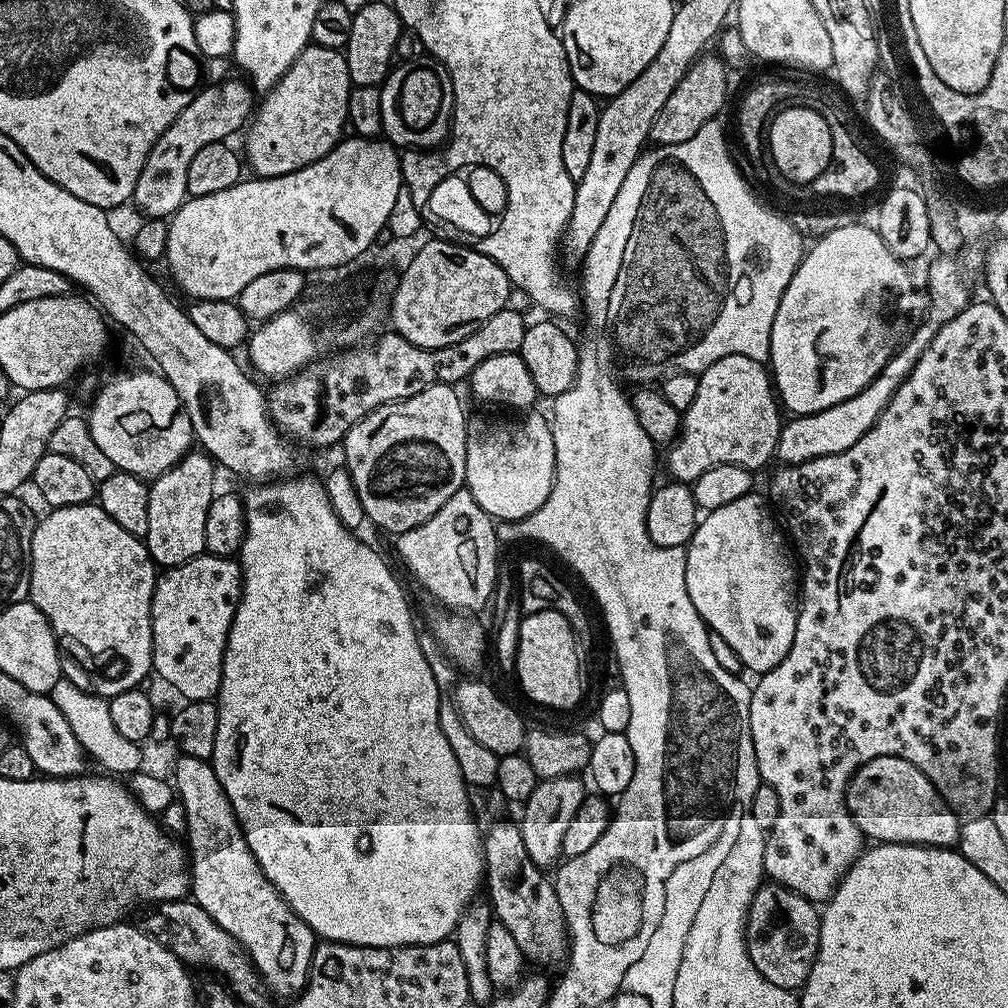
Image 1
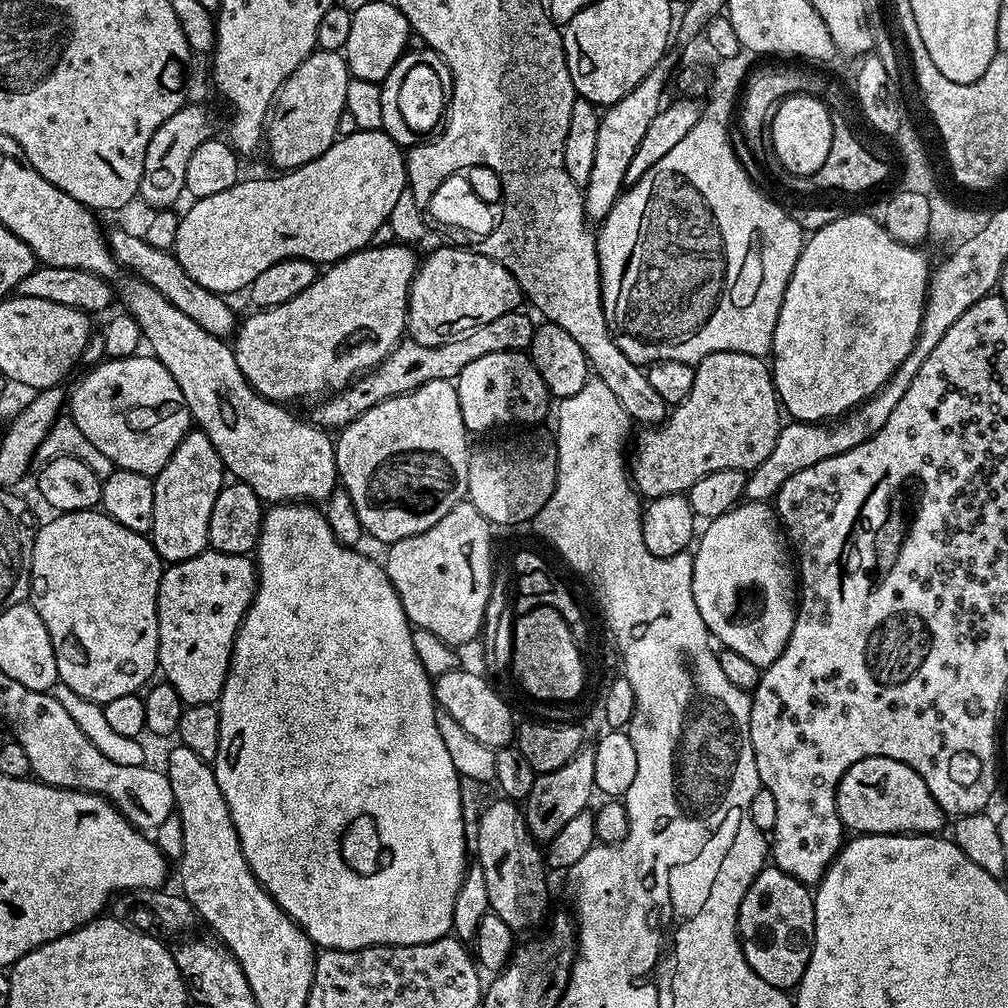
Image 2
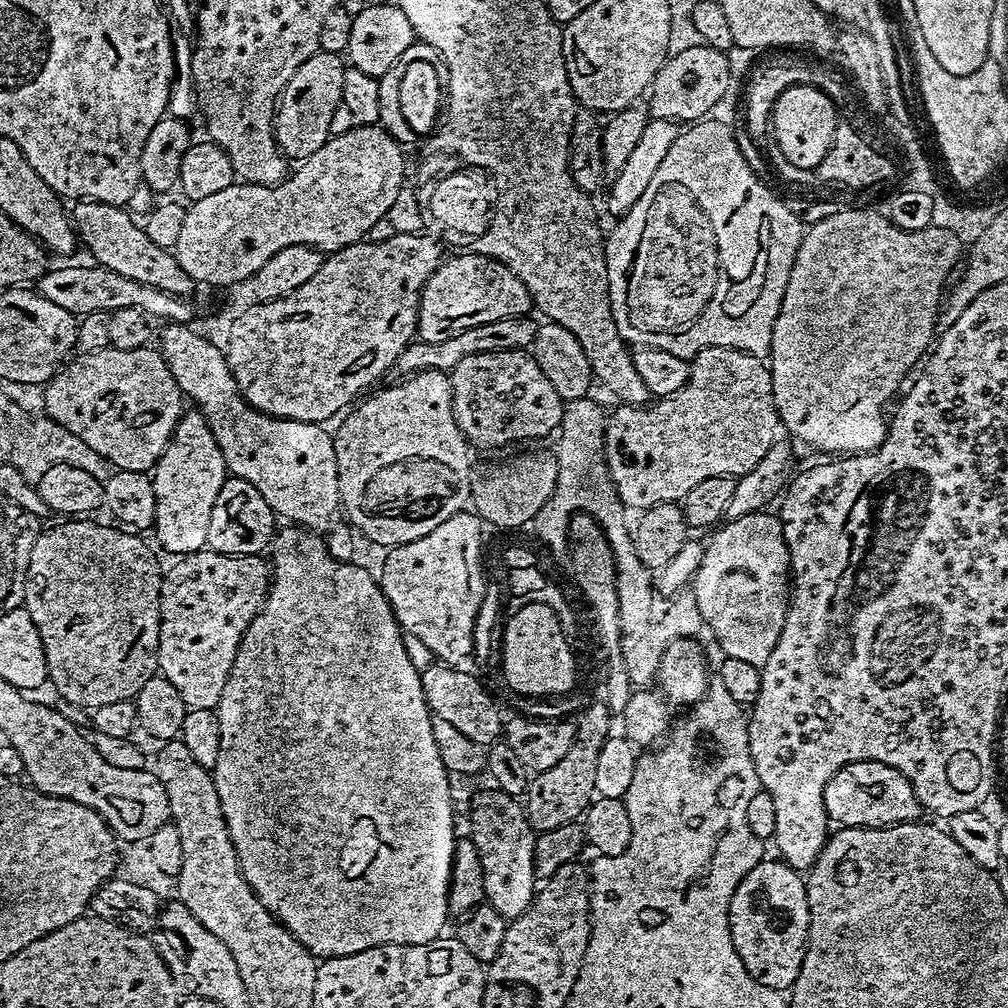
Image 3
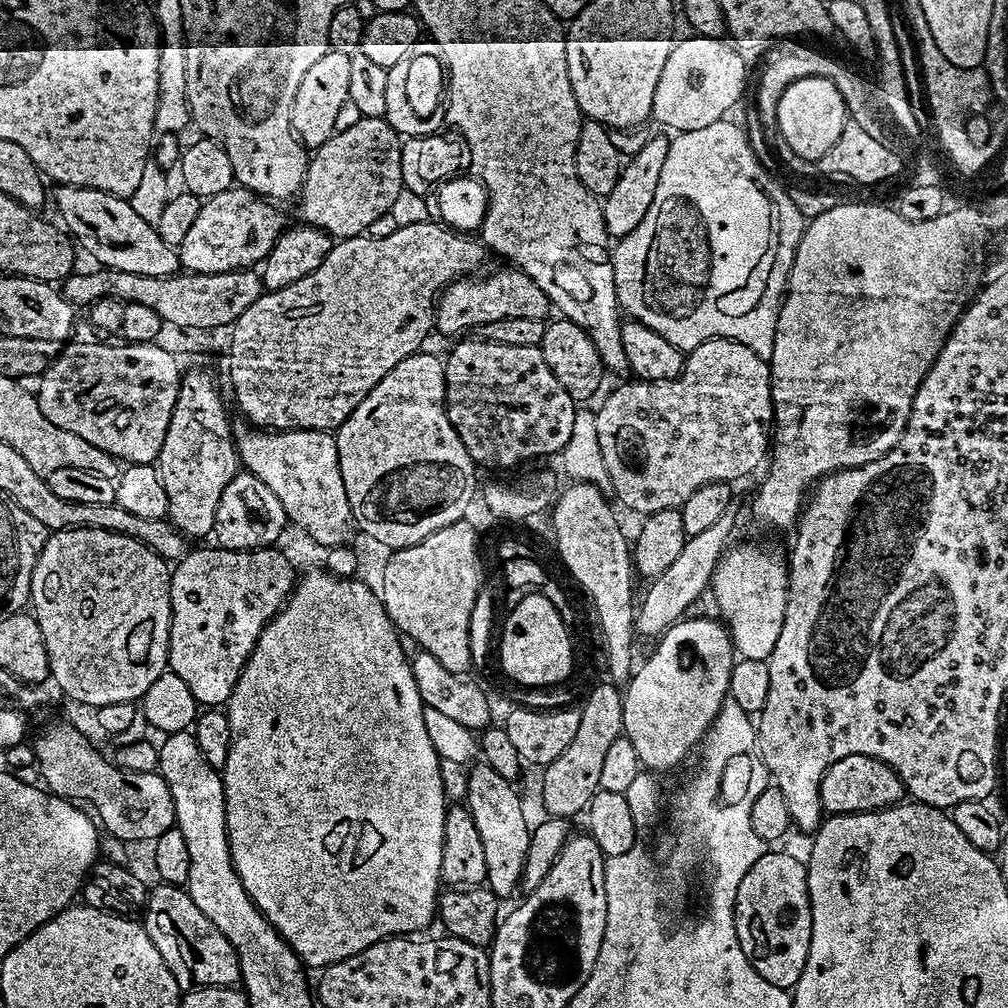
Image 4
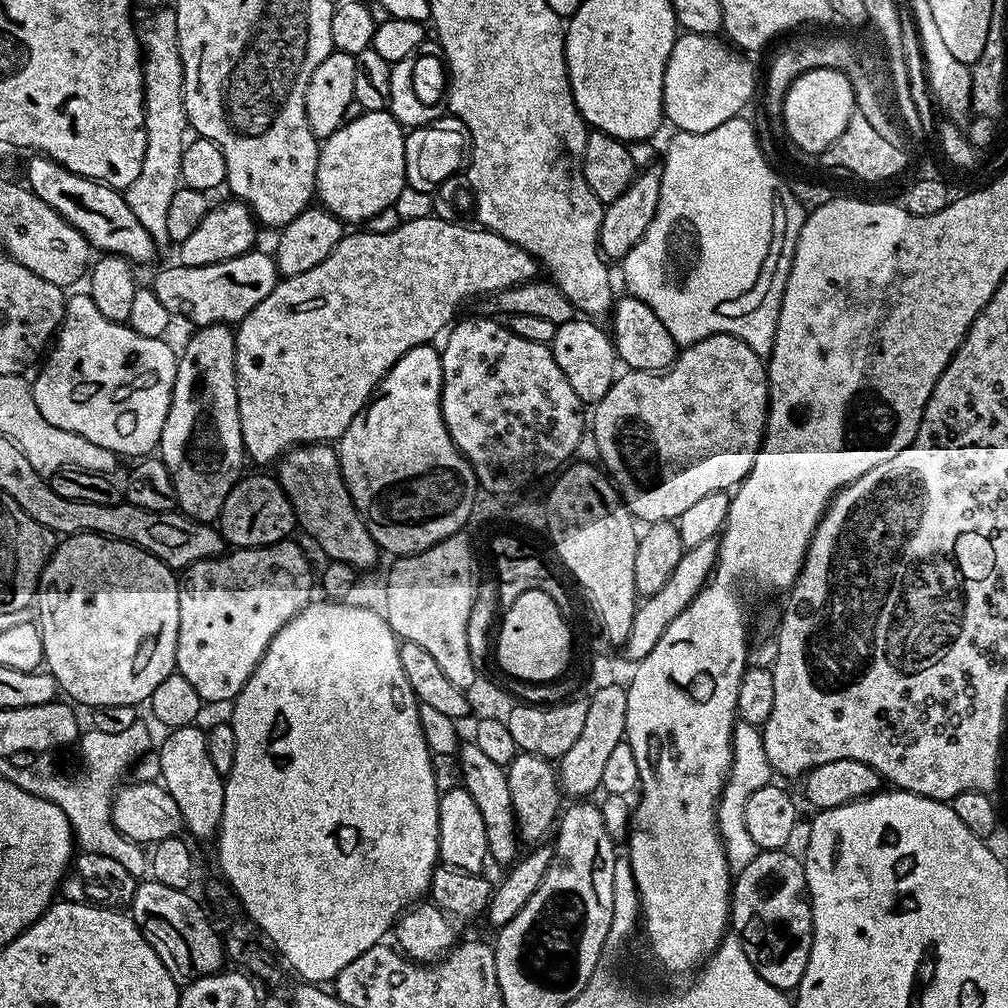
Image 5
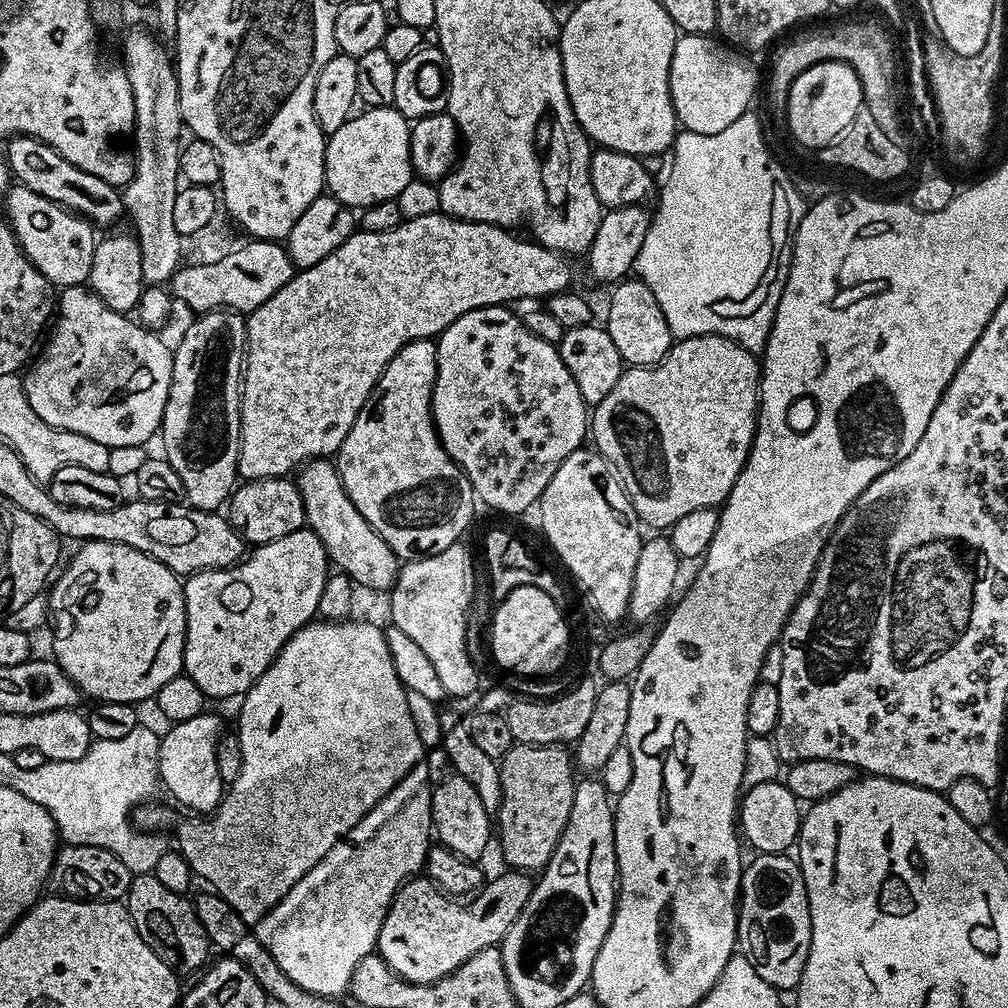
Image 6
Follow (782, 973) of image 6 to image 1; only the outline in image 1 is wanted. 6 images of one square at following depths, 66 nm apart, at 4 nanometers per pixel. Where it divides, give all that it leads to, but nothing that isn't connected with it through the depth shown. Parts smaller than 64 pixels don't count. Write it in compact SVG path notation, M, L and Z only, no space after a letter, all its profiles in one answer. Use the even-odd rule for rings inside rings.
M768 882L756 891L744 921L744 943L746 954L766 981L791 990L803 989L804 983L808 981L812 963L816 961L819 941L820 912L813 901L802 898L792 888L785 888L783 884Z

